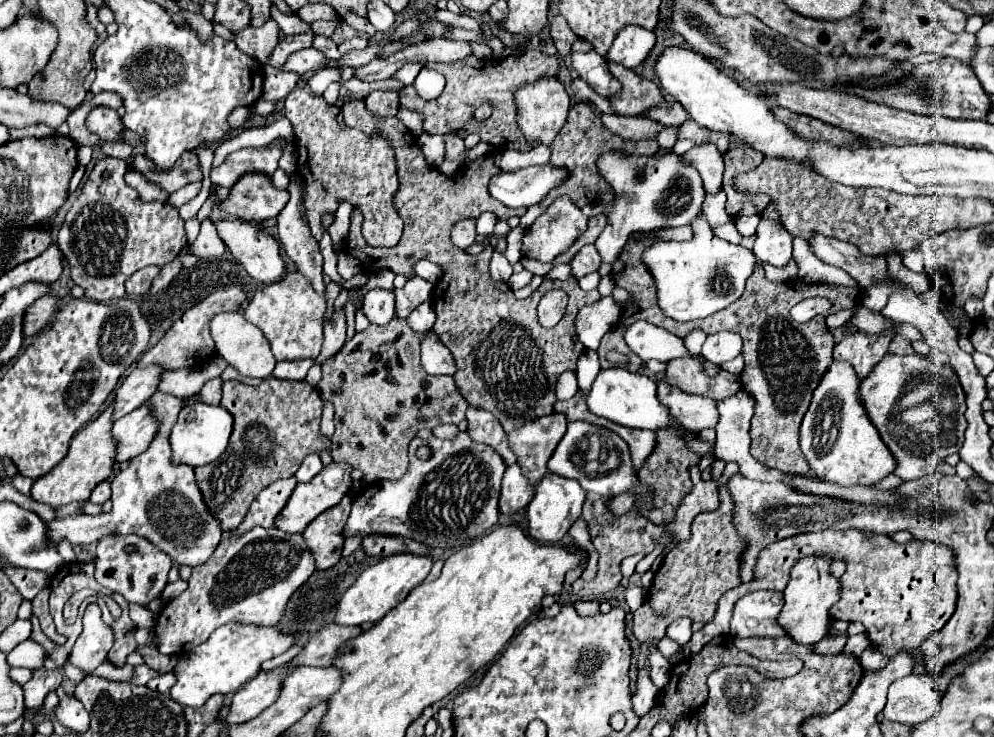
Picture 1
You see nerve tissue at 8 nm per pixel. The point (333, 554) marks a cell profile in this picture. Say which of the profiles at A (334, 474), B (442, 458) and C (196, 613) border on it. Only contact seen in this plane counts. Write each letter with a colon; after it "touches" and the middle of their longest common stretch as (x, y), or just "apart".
A: touches (323, 512)
B: touches (346, 517)
C: touches (309, 550)

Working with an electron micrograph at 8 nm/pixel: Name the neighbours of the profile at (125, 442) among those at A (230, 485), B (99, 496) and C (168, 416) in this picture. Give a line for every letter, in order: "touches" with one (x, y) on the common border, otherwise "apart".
A: apart
B: apart
C: touches (153, 435)

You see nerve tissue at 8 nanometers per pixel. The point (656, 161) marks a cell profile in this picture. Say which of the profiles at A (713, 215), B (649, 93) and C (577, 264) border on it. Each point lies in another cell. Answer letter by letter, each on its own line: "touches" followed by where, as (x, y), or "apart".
A: touches (703, 203)
B: apart
C: touches (598, 252)

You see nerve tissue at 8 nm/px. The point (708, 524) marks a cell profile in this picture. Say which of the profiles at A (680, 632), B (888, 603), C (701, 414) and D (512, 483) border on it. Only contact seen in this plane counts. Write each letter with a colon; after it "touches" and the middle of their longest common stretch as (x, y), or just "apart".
A: touches (678, 618)
B: touches (719, 599)
C: apart
D: apart

